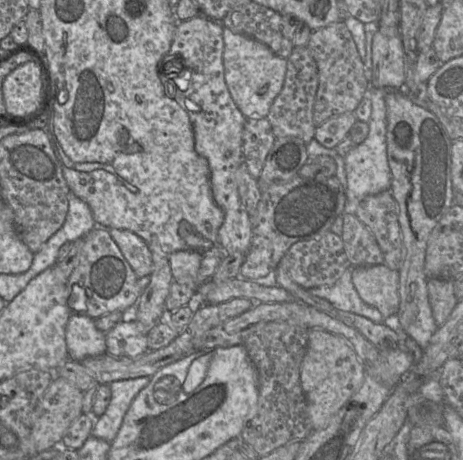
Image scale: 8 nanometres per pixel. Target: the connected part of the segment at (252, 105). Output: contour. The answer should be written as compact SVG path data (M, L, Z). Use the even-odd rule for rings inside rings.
M223 28L224 77L234 103L245 118L264 118L282 89L287 59L276 55L268 46L249 36Z

